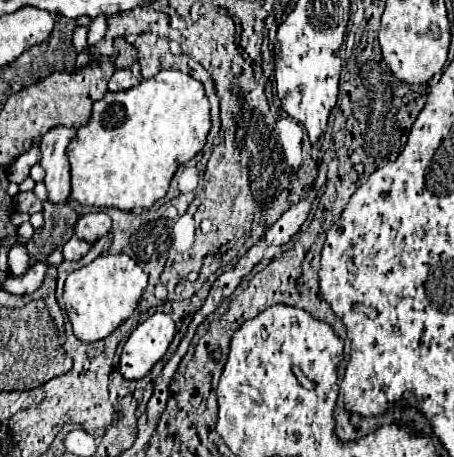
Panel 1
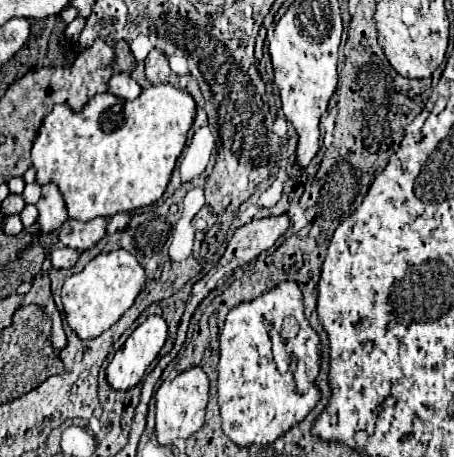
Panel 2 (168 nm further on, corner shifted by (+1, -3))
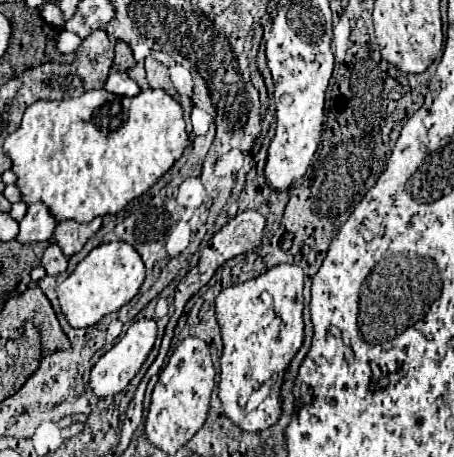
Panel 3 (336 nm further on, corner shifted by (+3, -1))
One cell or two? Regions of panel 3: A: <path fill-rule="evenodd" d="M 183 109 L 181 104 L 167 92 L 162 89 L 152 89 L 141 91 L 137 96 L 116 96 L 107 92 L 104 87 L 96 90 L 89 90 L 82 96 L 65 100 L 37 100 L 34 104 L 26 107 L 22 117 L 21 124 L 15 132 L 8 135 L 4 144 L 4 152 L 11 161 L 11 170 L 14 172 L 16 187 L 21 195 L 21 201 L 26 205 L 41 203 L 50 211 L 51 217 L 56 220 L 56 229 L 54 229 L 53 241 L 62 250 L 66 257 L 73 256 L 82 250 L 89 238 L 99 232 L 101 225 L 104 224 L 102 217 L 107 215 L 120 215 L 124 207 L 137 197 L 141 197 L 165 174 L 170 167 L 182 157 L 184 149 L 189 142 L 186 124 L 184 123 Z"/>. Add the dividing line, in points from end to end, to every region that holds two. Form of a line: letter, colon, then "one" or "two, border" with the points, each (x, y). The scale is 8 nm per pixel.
A: two, border (101, 217), (96, 216), (85, 222), (62, 219), (57, 223)

